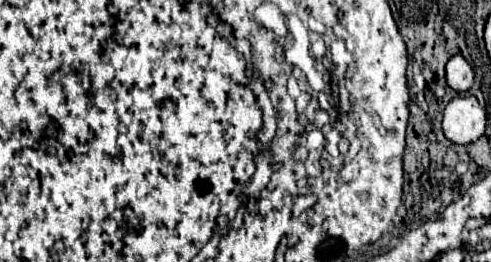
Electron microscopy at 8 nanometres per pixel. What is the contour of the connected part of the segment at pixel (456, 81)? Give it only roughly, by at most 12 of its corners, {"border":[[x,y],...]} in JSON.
{"border":[[461,55],[447,61],[447,85],[465,93],[473,69]]}

